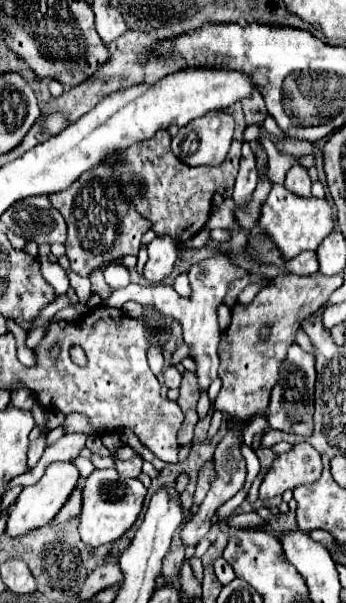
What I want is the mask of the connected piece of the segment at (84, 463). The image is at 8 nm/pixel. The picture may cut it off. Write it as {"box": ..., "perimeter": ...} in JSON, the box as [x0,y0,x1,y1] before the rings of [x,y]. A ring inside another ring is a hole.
{"box":[69,456,95,478],"perimeter":[[[75,456],[75,458],[69,460],[69,462],[73,462],[73,466],[77,466],[77,470],[79,470],[79,474],[81,474],[83,478],[87,478],[87,476],[95,470],[95,466],[89,462],[89,458],[83,458],[83,456]]]}

